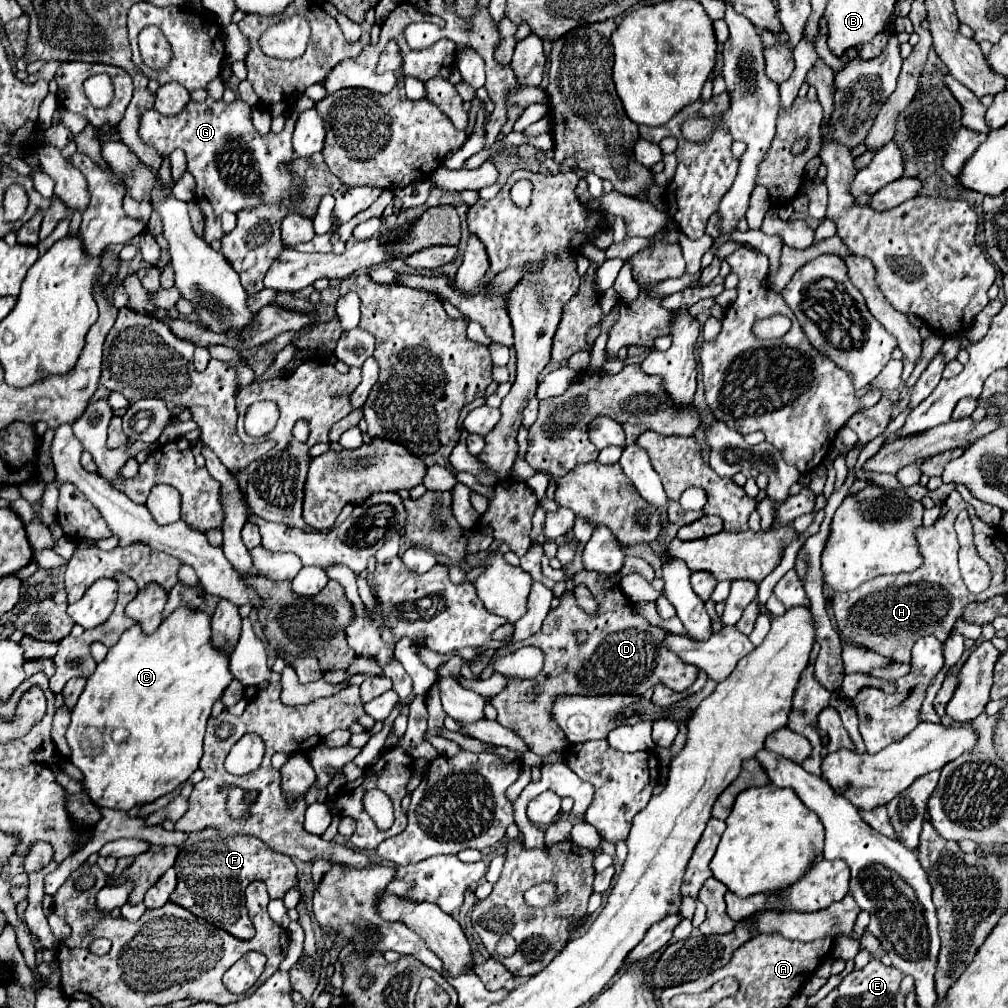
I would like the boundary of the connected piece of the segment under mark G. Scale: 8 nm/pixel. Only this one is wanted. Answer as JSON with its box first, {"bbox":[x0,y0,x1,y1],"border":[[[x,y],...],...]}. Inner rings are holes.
{"bbox":[139,98,305,242],"border":[[[207,98],[203,102],[189,100],[183,112],[175,116],[159,116],[155,110],[145,112],[139,136],[161,156],[171,154],[175,148],[185,152],[187,170],[197,182],[197,204],[205,216],[205,242],[213,242],[223,236],[223,212],[239,214],[261,204],[283,204],[283,208],[291,208],[291,200],[303,196],[305,182],[301,178],[295,180],[297,176],[293,176],[289,168],[293,160],[291,134],[297,119],[298,113],[292,111],[286,115],[283,132],[261,136],[251,124],[251,106],[243,100],[237,98],[231,104],[225,104],[223,100]],[[229,142],[237,148],[225,148]]]}

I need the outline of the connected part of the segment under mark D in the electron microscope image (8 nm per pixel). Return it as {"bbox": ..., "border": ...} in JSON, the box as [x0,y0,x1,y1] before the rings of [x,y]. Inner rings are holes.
{"bbox":[493,558,697,758],"border":[[[625,558],[621,570],[615,574],[601,574],[593,570],[583,570],[575,574],[575,578],[587,578],[587,586],[601,606],[599,616],[589,618],[575,604],[573,592],[567,592],[561,598],[559,608],[547,614],[547,618],[543,620],[543,628],[537,634],[529,636],[523,642],[511,642],[503,648],[503,654],[511,654],[523,646],[535,646],[545,654],[543,668],[535,678],[507,678],[507,686],[493,700],[497,708],[497,722],[513,730],[519,738],[523,738],[529,750],[541,758],[567,748],[565,736],[559,732],[559,728],[555,728],[555,724],[551,724],[551,704],[559,694],[643,696],[649,688],[657,686],[659,682],[675,692],[683,692],[697,678],[697,668],[685,664],[675,652],[671,652],[665,646],[665,630],[649,624],[649,620],[637,612],[637,606],[631,600],[627,600],[627,596],[621,592],[619,582],[623,576],[631,572],[643,572],[643,578],[649,580],[655,578],[655,570],[641,558]],[[577,630],[585,630],[589,634],[585,646],[579,646],[575,642]]]}

